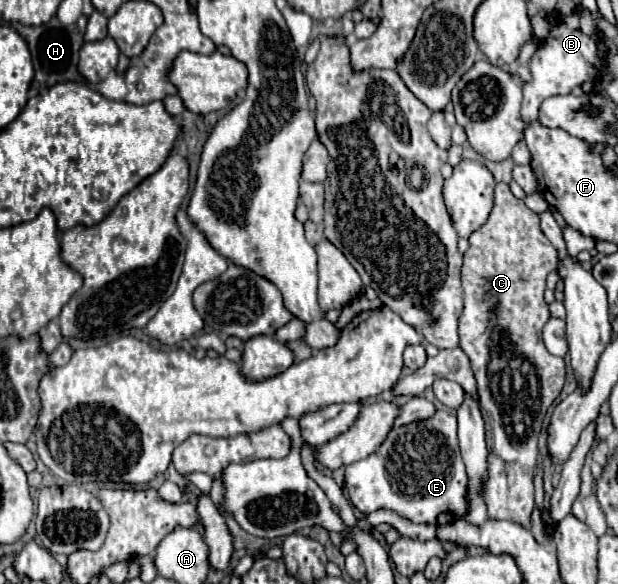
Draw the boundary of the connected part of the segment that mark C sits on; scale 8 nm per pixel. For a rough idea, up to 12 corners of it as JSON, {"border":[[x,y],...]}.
{"border":[[497,183],[461,269],[459,347],[491,519],[529,527],[565,385],[541,329],[557,249]]}

